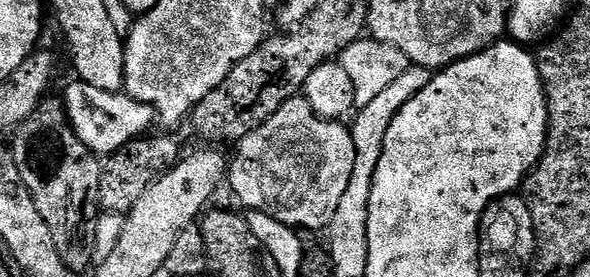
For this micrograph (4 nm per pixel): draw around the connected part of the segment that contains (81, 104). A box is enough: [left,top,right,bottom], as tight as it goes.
[63,79,155,158]

